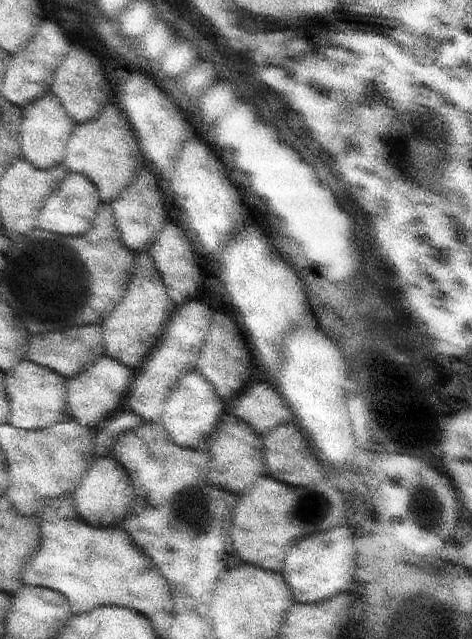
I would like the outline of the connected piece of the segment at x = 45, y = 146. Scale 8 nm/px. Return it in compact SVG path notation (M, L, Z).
M53 93L33 100L31 110L26 108L22 111L23 121L21 122L21 148L25 158L36 168L47 171L51 167L62 168L65 159L66 144L73 135L75 140L75 120L71 113L66 111L66 105Z

